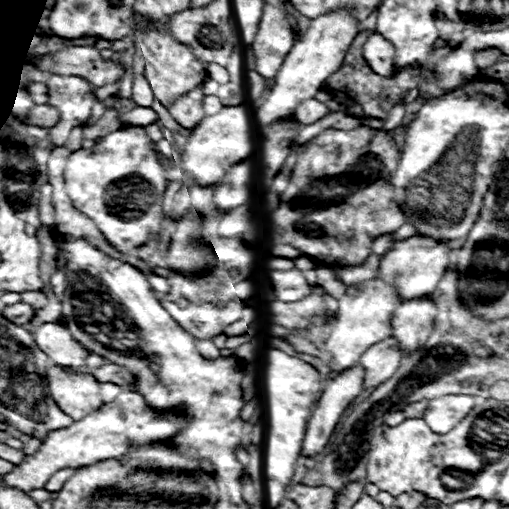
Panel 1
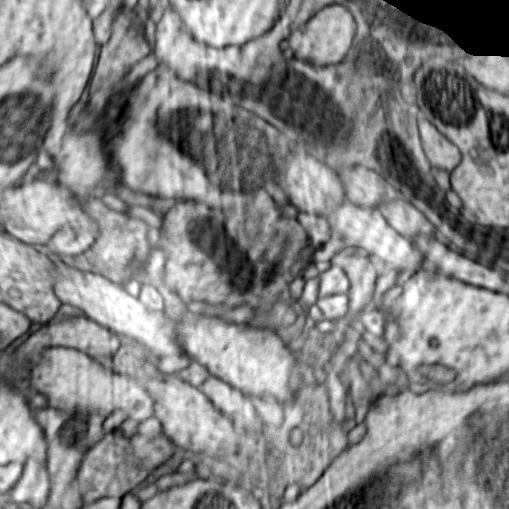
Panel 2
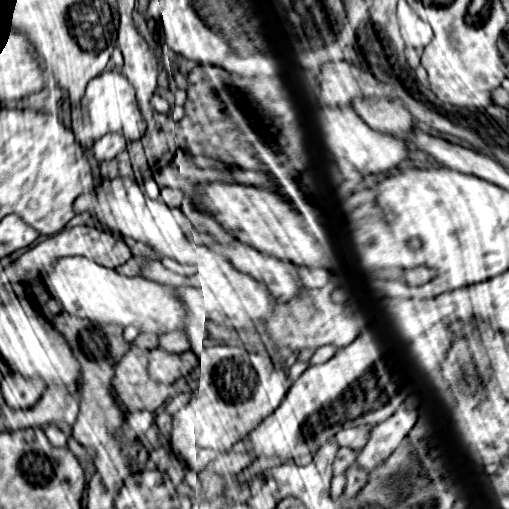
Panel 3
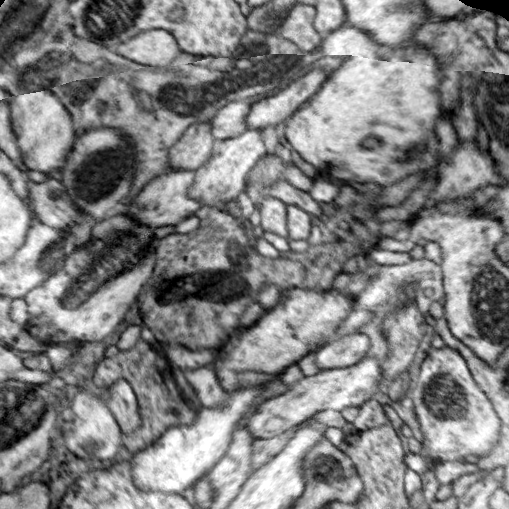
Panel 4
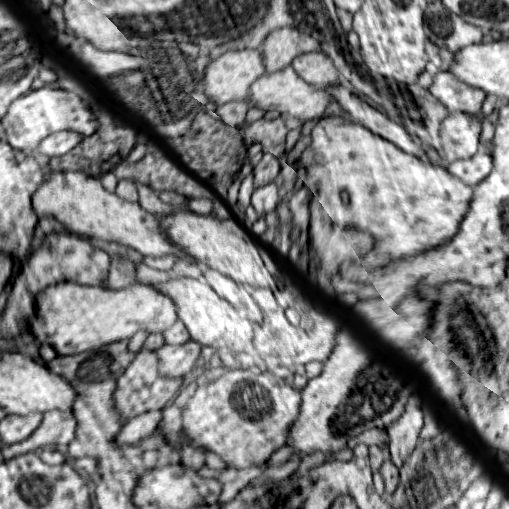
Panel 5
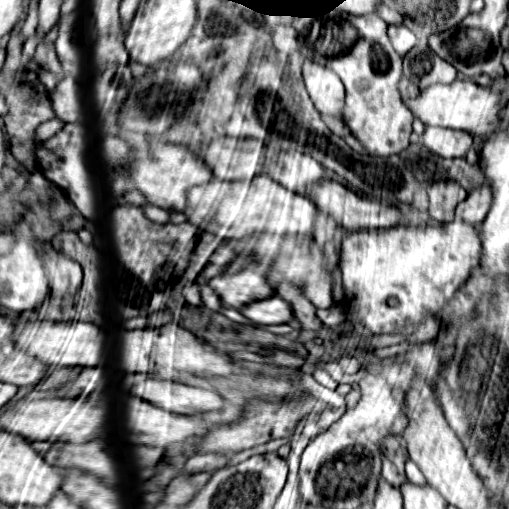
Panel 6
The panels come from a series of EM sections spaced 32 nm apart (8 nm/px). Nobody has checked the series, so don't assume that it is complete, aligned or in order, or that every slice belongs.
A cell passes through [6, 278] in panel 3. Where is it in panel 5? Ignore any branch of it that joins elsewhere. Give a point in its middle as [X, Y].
[70, 257]

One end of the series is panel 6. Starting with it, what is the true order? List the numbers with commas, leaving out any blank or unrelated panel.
6, 4, 1, 2, 5, 3

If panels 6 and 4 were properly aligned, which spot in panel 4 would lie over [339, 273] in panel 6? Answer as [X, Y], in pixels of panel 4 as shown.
[298, 155]

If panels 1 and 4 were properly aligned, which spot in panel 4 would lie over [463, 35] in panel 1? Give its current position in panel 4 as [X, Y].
[50, 385]

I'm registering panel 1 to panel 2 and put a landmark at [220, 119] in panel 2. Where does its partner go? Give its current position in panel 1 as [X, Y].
[469, 185]

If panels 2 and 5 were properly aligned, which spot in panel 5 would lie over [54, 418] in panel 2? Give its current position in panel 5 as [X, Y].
[68, 362]

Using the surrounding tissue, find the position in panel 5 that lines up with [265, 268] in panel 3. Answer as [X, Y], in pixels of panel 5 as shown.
[237, 294]

